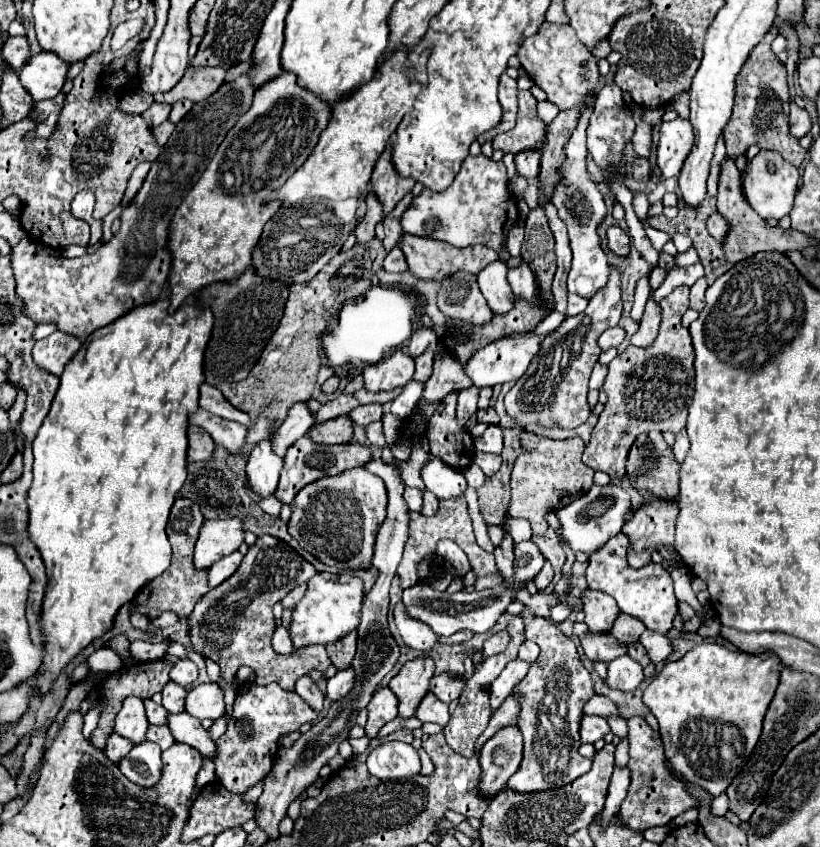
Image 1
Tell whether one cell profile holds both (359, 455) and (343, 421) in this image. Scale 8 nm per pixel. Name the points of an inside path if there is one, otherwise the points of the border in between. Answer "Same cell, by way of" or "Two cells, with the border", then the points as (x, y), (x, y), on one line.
Two cells, with the border (308, 435), (308, 437), (314, 443), (317, 444), (348, 444), (350, 441), (354, 440)

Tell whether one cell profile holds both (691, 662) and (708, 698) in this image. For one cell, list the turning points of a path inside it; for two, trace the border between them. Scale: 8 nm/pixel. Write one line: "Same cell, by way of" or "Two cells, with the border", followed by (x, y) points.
Same cell, by way of (696, 673)

